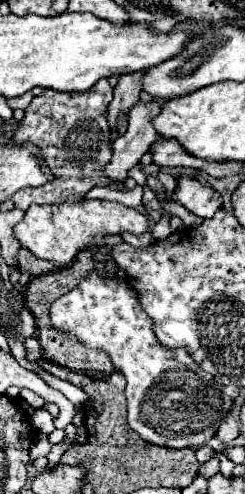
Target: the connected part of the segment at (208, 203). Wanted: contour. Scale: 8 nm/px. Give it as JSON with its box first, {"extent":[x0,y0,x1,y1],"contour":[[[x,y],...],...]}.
{"extent":[174,176,222,218],"contour":[[[178,176],[174,200],[200,218],[212,218],[222,206],[222,196],[212,186],[204,186],[190,176]]]}

